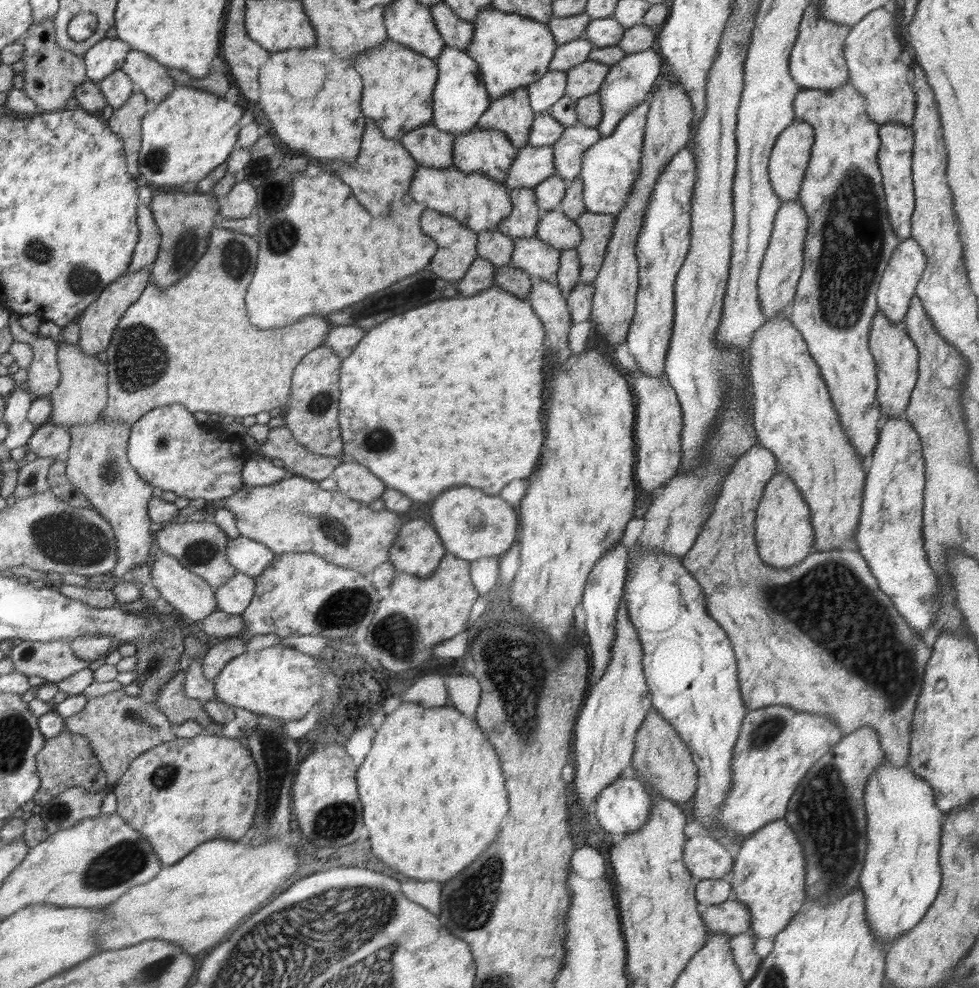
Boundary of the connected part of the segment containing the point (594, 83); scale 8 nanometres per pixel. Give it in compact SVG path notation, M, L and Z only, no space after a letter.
M586 59L566 72L565 95L579 99L597 93L609 70L610 65Z

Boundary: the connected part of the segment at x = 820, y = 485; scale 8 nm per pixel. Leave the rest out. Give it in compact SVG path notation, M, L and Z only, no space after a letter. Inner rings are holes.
M784 312L764 320L764 324L754 333L750 354L749 384L753 394L755 441L774 453L780 470L794 481L807 502L814 529L814 551L828 552L852 546L859 525L862 488L867 473L862 467L863 458L855 453L842 428L820 367L810 356L802 335Z

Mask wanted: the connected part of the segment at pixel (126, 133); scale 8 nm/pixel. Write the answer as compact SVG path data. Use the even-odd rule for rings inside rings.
M135 88L130 98L120 108L114 109L109 118L109 127L125 140L125 156L134 176L140 176L142 119L153 108L154 102Z

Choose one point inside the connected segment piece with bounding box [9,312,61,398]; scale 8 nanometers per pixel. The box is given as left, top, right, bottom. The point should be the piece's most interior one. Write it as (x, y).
(43, 371)

